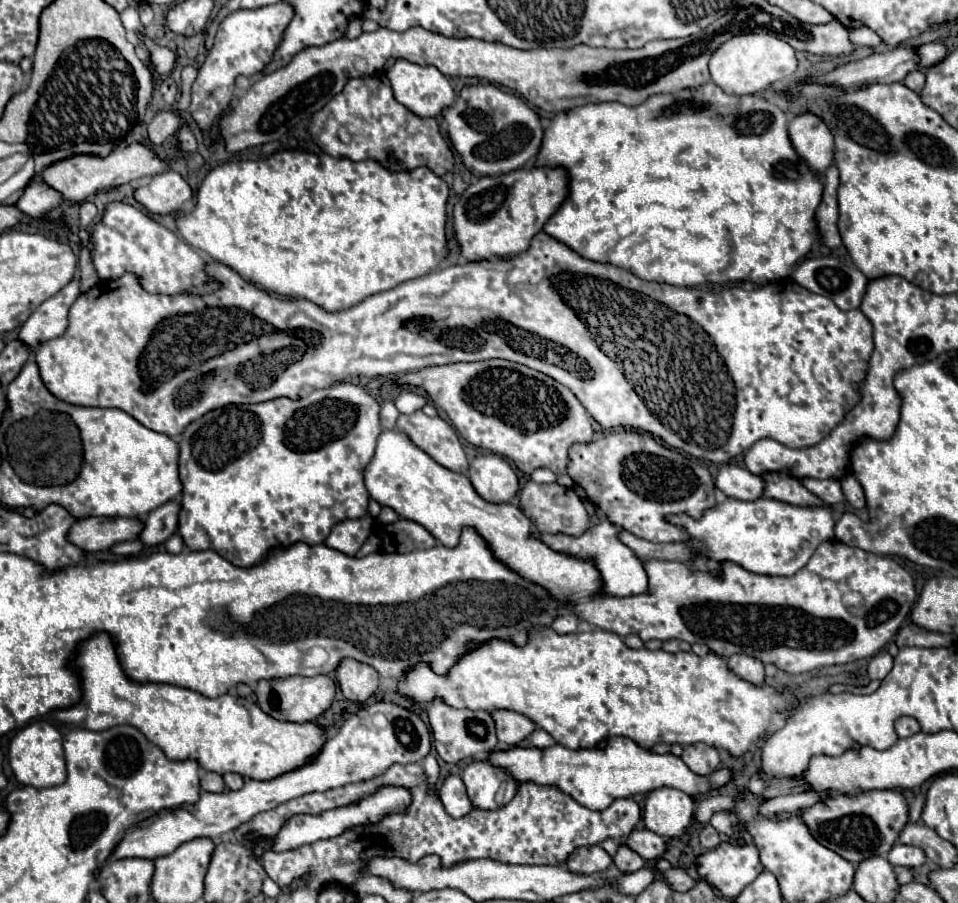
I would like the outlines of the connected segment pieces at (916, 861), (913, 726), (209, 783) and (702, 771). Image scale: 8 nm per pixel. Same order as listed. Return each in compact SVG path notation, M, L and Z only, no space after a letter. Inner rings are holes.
M897 843L891 851L889 851L889 863L891 865L899 865L899 867L919 867L927 861L923 849L919 847L911 847L911 845L903 845Z
M899 717L895 721L895 733L899 737L911 737L911 735L919 733L919 723L913 717Z
M201 771L201 789L203 791L213 791L213 793L221 793L225 789L223 777L219 773L211 773L211 771Z
M695 743L695 745L687 745L681 759L687 763L687 767L693 771L693 773L699 773L699 775L707 775L711 773L713 769L719 767L721 763L721 757L719 757L719 749L711 747L711 745L705 745L705 743Z

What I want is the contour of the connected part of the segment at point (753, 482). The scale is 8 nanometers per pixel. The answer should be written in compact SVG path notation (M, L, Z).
M725 465L719 469L719 475L715 477L717 489L721 489L727 497L739 499L739 501L755 501L763 497L765 481L763 477L737 467L737 465Z

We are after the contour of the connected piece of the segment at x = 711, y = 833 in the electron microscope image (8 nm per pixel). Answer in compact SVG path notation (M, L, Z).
M705 825L705 827L701 829L701 833L699 833L699 841L701 841L701 847L705 847L705 849L717 847L717 845L721 843L717 831L715 831L711 825Z

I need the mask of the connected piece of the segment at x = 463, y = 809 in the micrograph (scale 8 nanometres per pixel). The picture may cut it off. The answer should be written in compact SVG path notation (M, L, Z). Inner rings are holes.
M457 775L447 777L447 781L439 789L439 799L451 817L463 817L473 809L471 801L465 793L465 785Z

